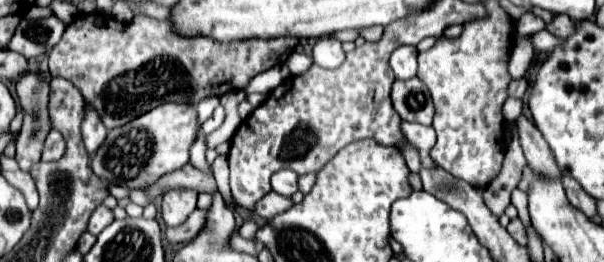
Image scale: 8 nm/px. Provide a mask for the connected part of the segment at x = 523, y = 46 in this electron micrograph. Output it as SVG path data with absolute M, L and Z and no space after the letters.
M519 36L515 40L515 46L509 58L509 74L513 78L523 78L533 58L535 58L535 46L533 46L531 36Z

